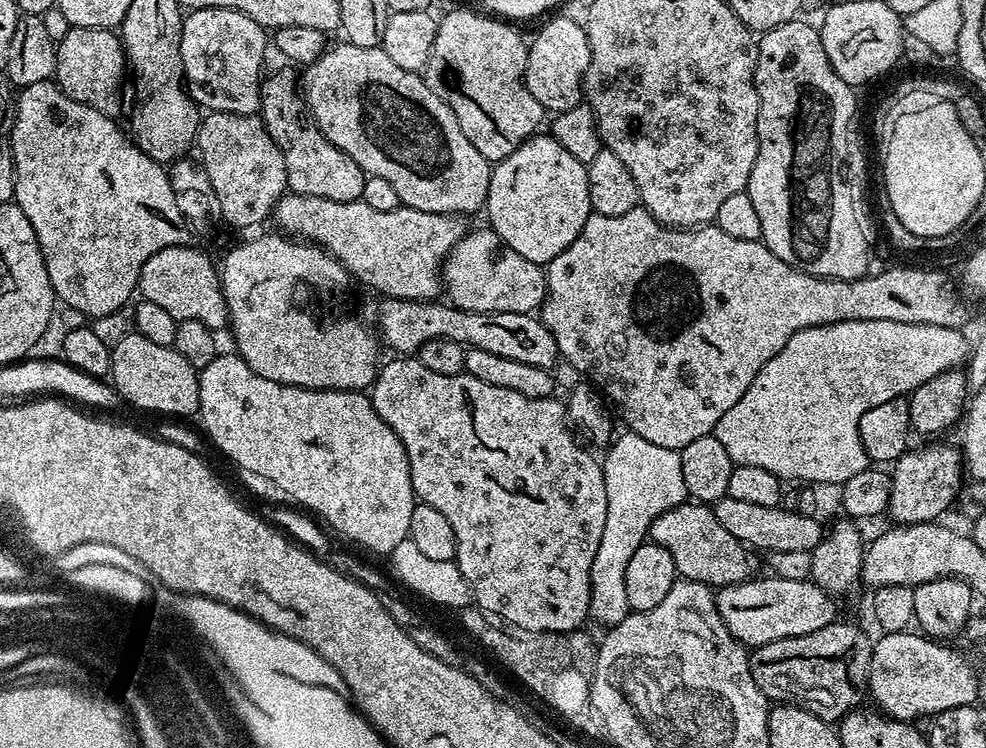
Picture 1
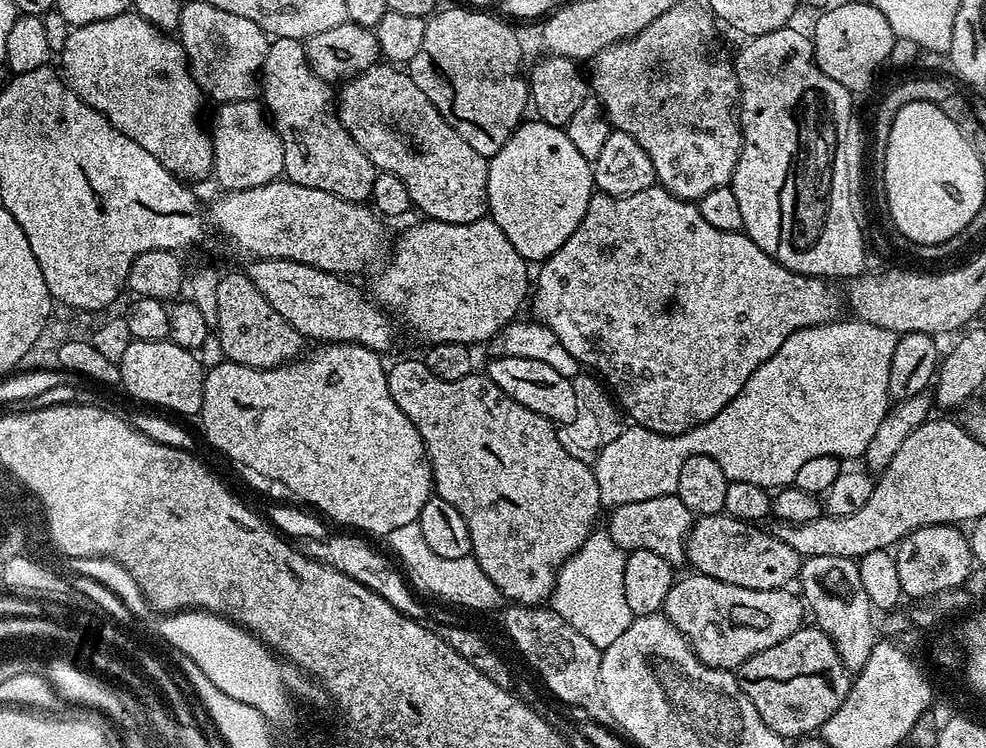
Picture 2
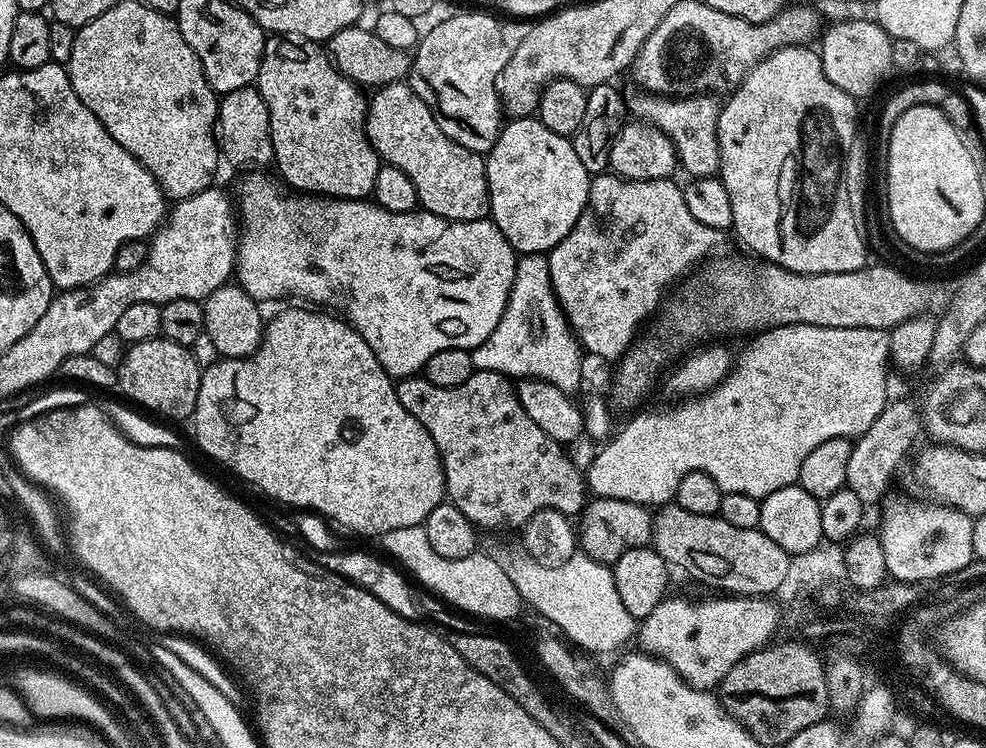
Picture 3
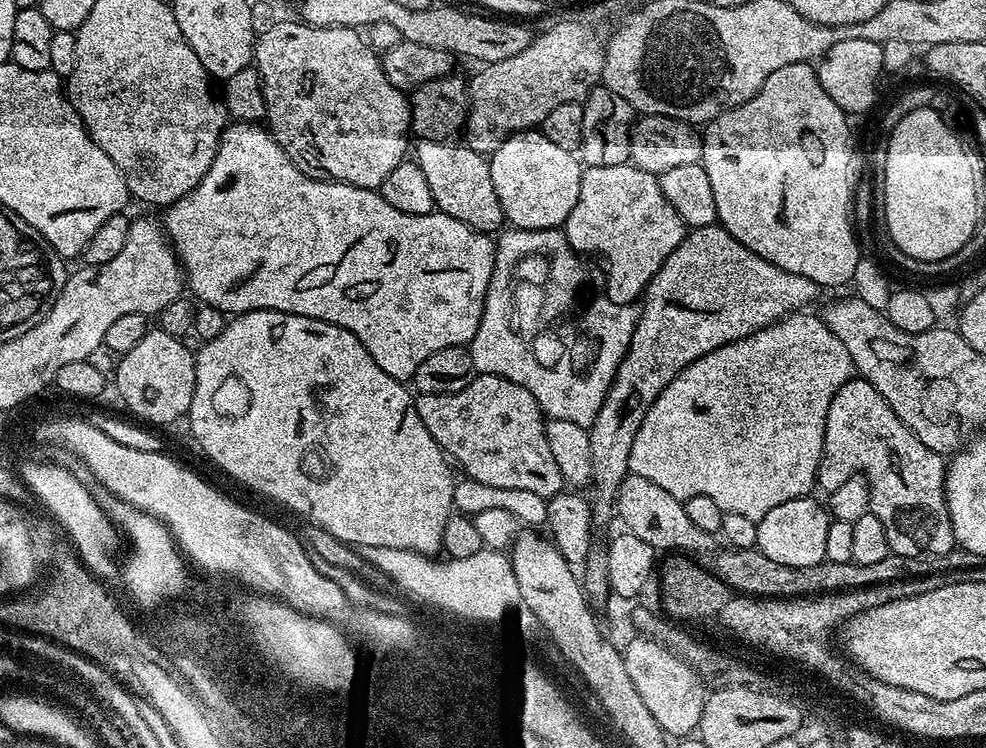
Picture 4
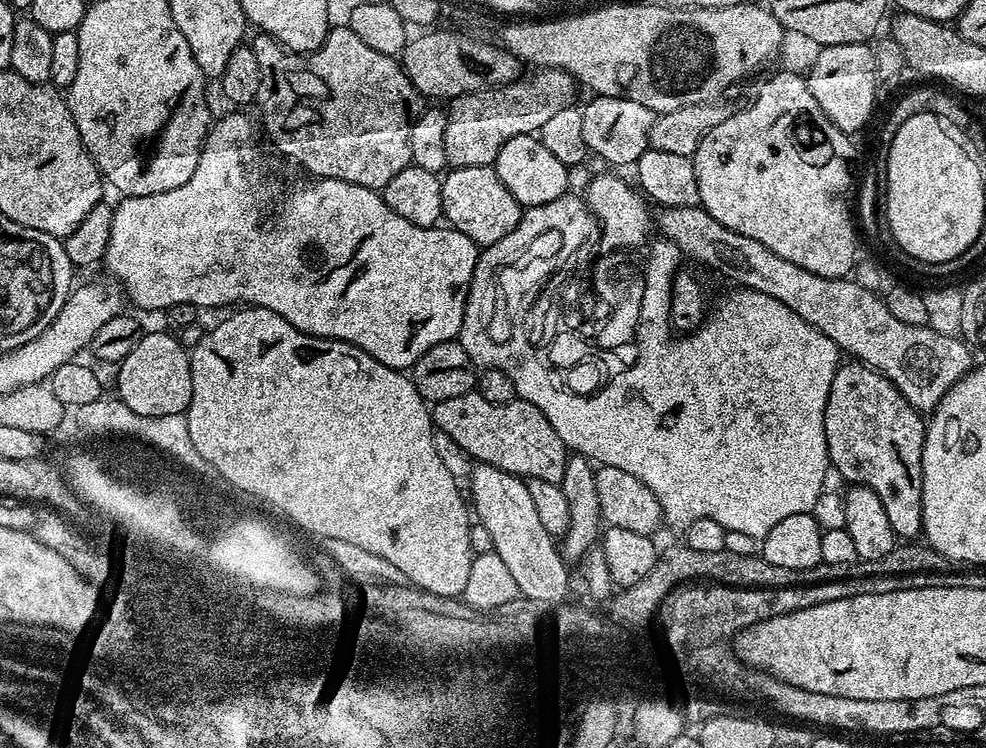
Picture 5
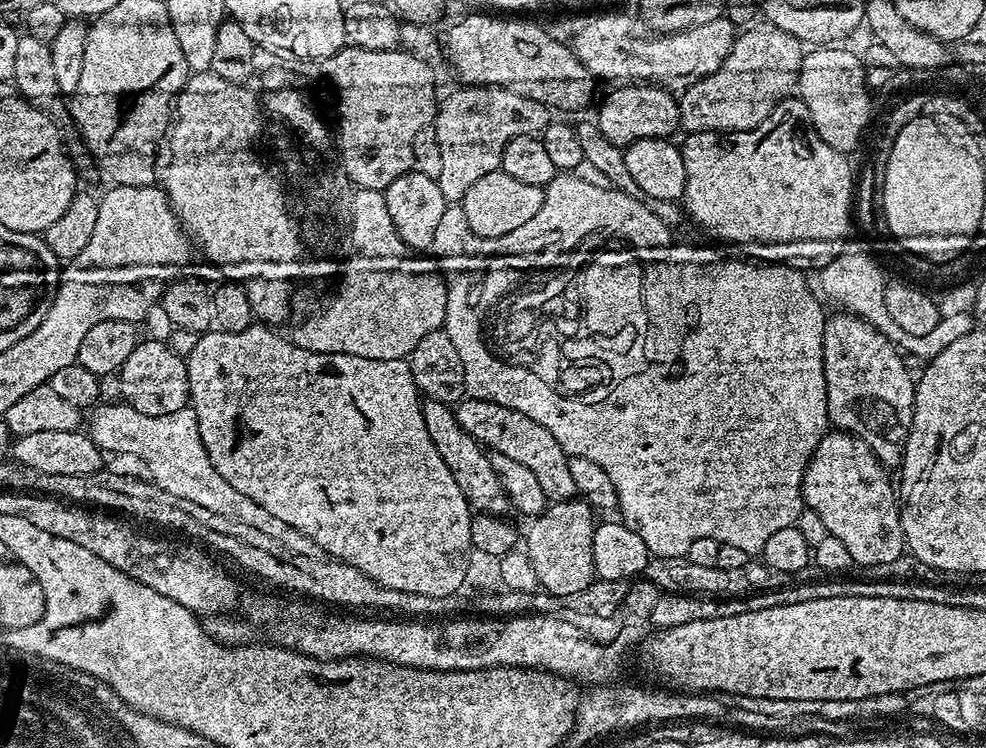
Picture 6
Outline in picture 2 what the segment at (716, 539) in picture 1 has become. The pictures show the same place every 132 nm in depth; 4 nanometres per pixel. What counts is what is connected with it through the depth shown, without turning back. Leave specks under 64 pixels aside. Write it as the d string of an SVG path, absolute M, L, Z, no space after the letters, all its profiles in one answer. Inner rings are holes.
M675 494L646 498L642 502L626 502L622 506L612 508L612 517L608 520L608 536L617 549L625 553L634 550L650 550L658 554L658 558L666 558L669 564L679 566L686 560L688 531L691 530L694 517L689 508Z

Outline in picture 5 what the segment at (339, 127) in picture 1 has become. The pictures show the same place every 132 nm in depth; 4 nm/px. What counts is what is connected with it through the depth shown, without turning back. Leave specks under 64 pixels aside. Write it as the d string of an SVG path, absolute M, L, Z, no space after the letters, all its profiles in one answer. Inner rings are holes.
M462 166L452 168L443 173L442 186L443 219L451 227L458 229L466 238L473 240L478 246L487 246L494 242L502 242L510 230L518 226L522 209L520 204L506 190L502 178L498 178L492 166Z

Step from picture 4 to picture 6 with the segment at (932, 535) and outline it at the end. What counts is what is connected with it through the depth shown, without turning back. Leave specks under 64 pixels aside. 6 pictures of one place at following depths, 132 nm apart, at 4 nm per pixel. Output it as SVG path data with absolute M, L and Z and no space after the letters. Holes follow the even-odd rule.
M845 310L838 312L837 316L829 315L825 319L822 334L829 425L866 442L885 468L899 469L912 425L916 393L914 372L912 376L904 365L901 351L874 326Z

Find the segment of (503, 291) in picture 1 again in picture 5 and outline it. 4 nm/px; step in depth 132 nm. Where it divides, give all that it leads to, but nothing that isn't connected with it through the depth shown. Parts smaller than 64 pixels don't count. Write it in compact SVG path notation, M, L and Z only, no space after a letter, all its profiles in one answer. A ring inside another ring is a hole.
M228 110L224 117L217 119L213 123L205 145L204 150L200 154L200 161L194 170L194 174L190 178L190 182L186 182L182 186L178 186L178 190L166 190L162 194L146 194L145 196L125 196L117 203L114 208L114 227L110 230L110 246L106 246L106 254L104 255L102 264L103 267L108 267L108 272L113 281L119 282L122 285L122 291L129 301L132 300L140 308L164 308L171 310L179 304L189 304L198 310L204 308L224 308L227 304L236 304L232 306L251 306L254 308L265 308L266 310L274 310L274 314L278 314L282 318L286 318L286 322L290 322L290 326L294 326L298 330L302 330L311 336L321 336L322 338L330 338L331 340L341 340L347 344L358 346L362 350L366 350L366 354L370 354L374 358L378 358L378 362L382 362L391 368L401 370L411 369L413 364L418 362L418 358L422 358L422 354L426 354L426 350L430 350L430 346L438 346L438 342L446 342L447 340L457 339L462 330L462 322L466 314L466 306L468 305L468 291L470 290L470 282L474 278L474 266L478 262L481 254L481 249L478 245L466 238L466 234L462 234L458 229L451 226L433 226L423 228L422 226L414 226L414 222L406 222L406 218L402 218L402 214L394 214L394 210L390 210L390 206L386 206L383 195L379 191L367 188L366 186L358 186L350 182L342 182L341 180L326 180L323 178L313 179L313 184L296 184L293 188L288 188L283 192L270 177L264 173L264 164L260 161L260 156L256 153L256 148L248 139L252 136L252 120L248 116L243 116L243 111Z

